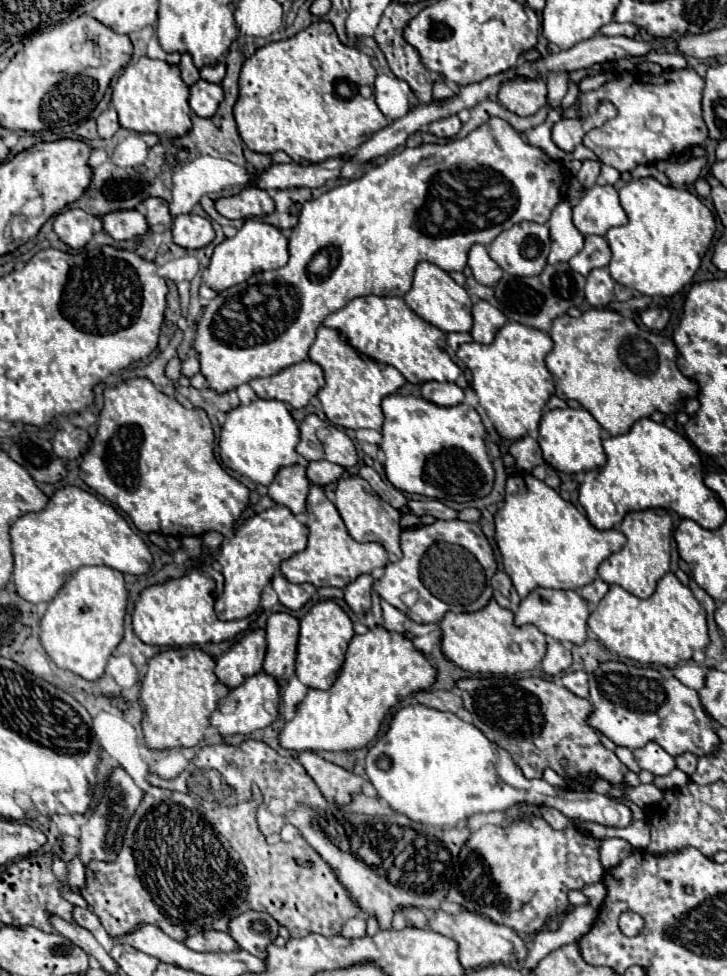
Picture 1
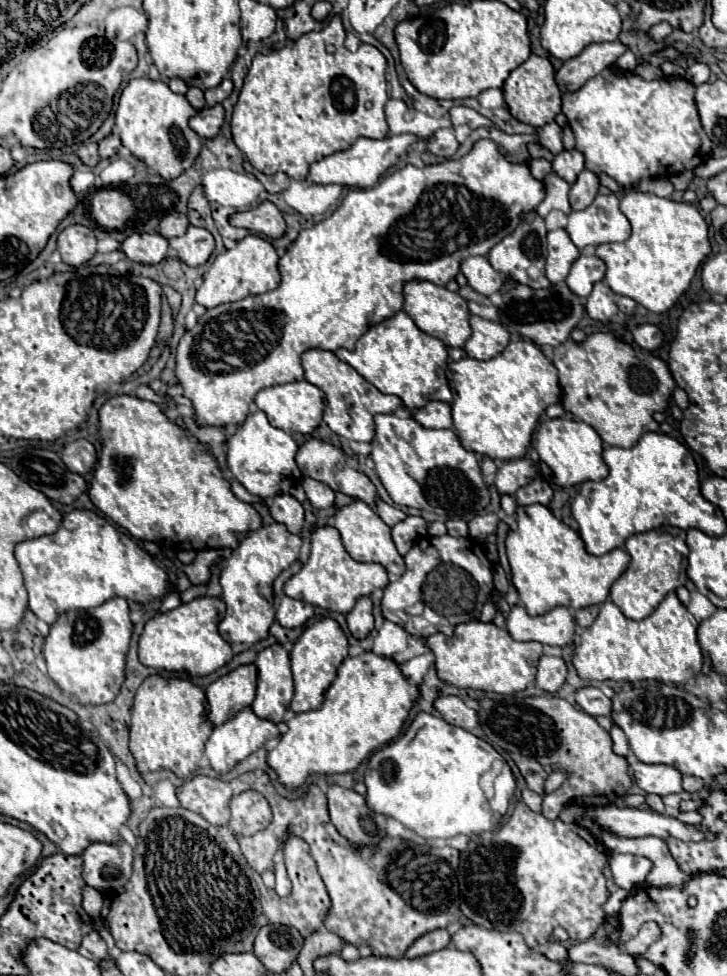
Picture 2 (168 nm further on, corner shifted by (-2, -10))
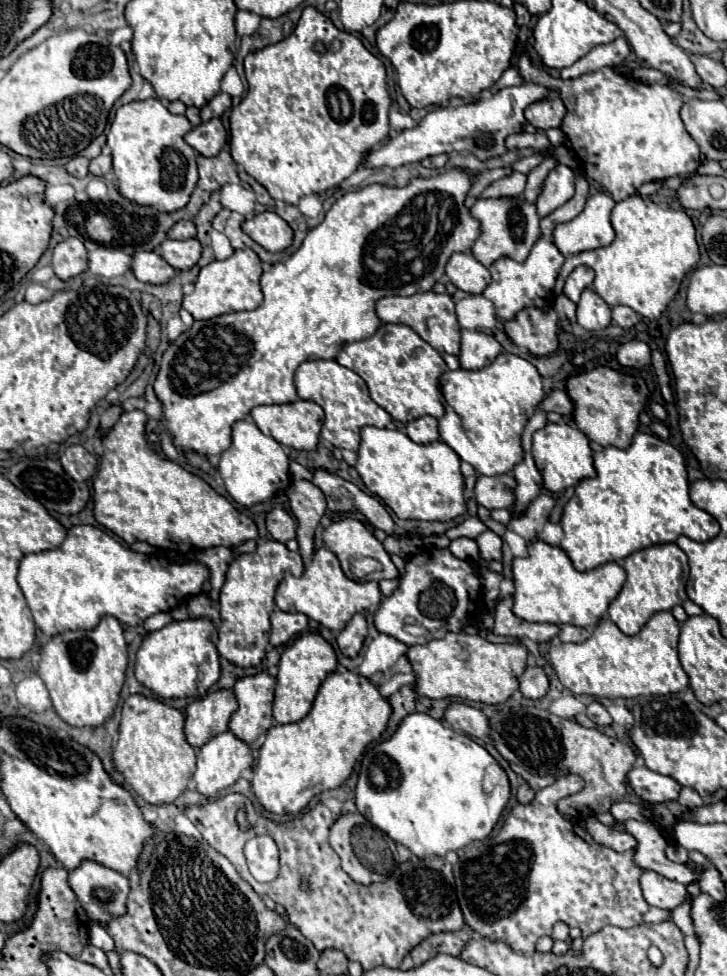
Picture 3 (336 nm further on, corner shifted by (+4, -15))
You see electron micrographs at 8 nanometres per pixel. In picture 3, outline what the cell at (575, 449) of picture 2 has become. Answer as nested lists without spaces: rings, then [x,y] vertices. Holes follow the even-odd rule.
[[[546,423],[532,437],[532,453],[536,459],[536,467],[544,477],[544,489],[552,493],[562,493],[570,485],[578,485],[586,477],[596,477],[596,469],[592,463],[592,449],[588,437],[566,423]]]

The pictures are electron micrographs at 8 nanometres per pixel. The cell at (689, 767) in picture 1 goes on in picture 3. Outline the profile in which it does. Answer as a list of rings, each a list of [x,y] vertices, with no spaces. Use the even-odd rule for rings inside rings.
[[[682,787],[678,801],[680,801],[680,805],[690,807],[690,809],[696,809],[696,807],[704,805],[704,799],[694,789],[690,789],[690,787]]]

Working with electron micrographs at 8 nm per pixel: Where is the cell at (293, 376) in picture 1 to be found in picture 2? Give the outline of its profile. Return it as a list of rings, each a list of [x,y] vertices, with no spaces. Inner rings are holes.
[[[306,380],[290,382],[290,384],[278,384],[264,388],[256,394],[254,398],[256,406],[268,414],[268,420],[272,426],[282,428],[282,430],[292,430],[292,432],[302,432],[310,434],[320,422],[322,422],[322,410],[324,410],[324,394],[318,390],[314,384]]]

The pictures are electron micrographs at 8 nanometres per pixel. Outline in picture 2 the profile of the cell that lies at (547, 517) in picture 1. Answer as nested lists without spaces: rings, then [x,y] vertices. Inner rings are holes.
[[[542,504],[518,506],[516,528],[506,536],[506,552],[512,584],[516,586],[518,596],[530,616],[544,614],[554,606],[578,610],[592,604],[602,604],[612,582],[630,564],[630,554],[624,548],[614,548],[602,556],[588,554],[580,534]]]

